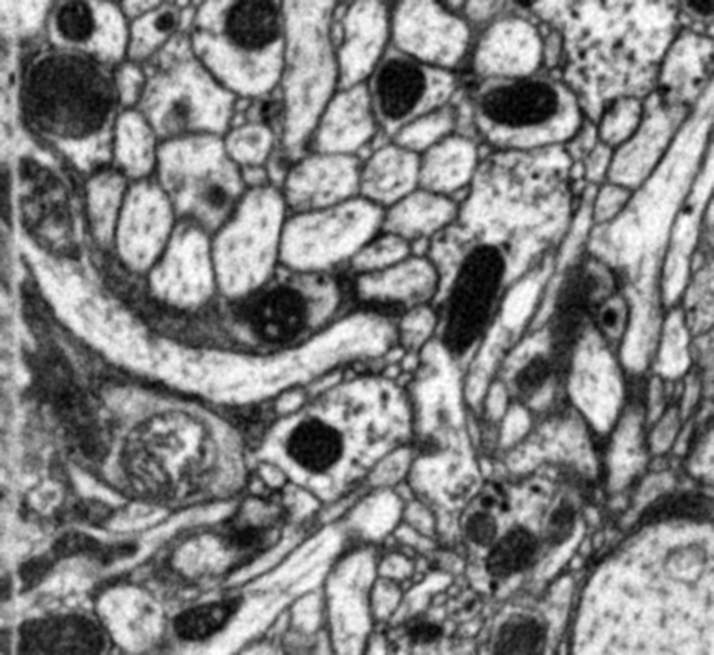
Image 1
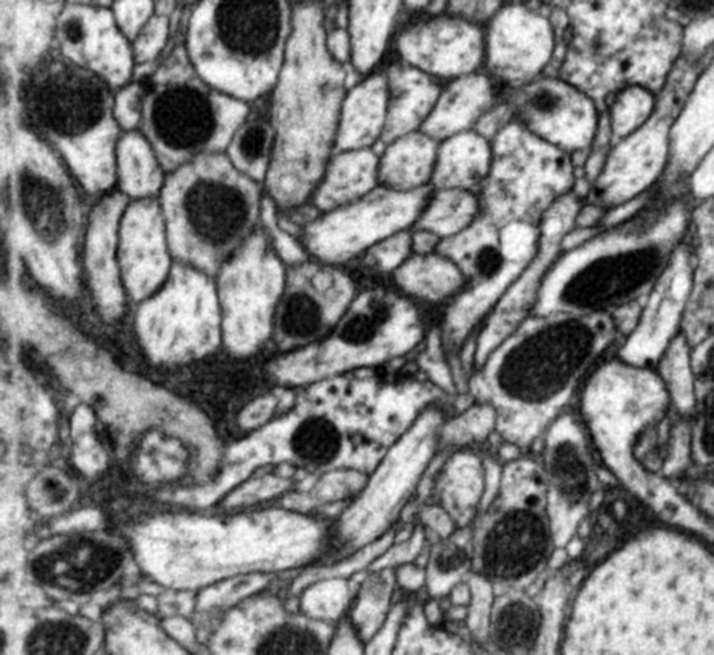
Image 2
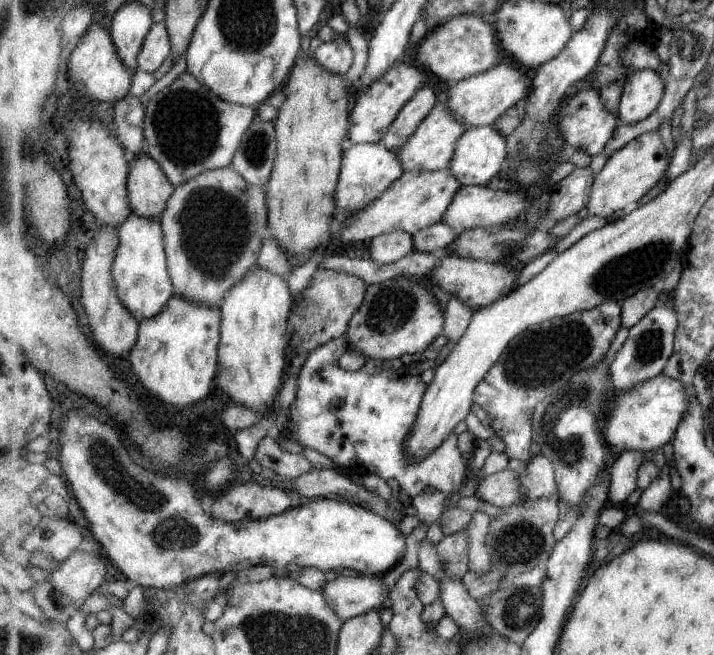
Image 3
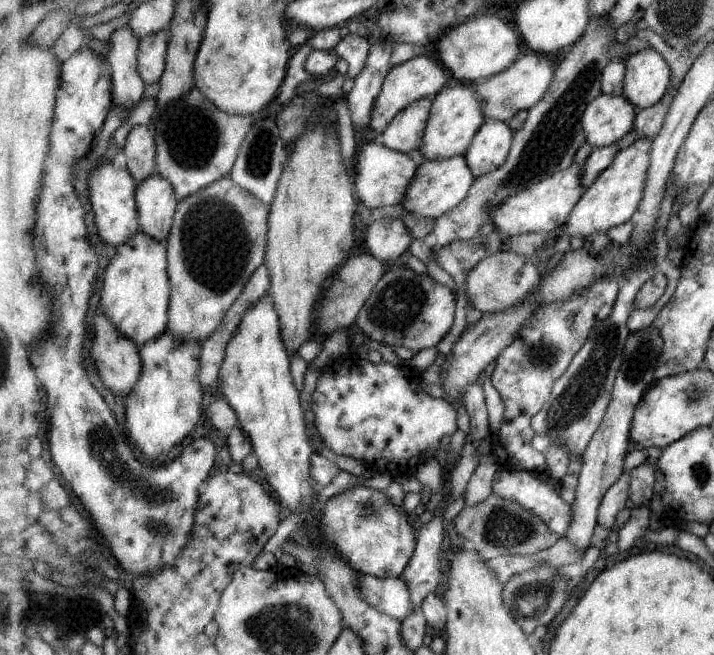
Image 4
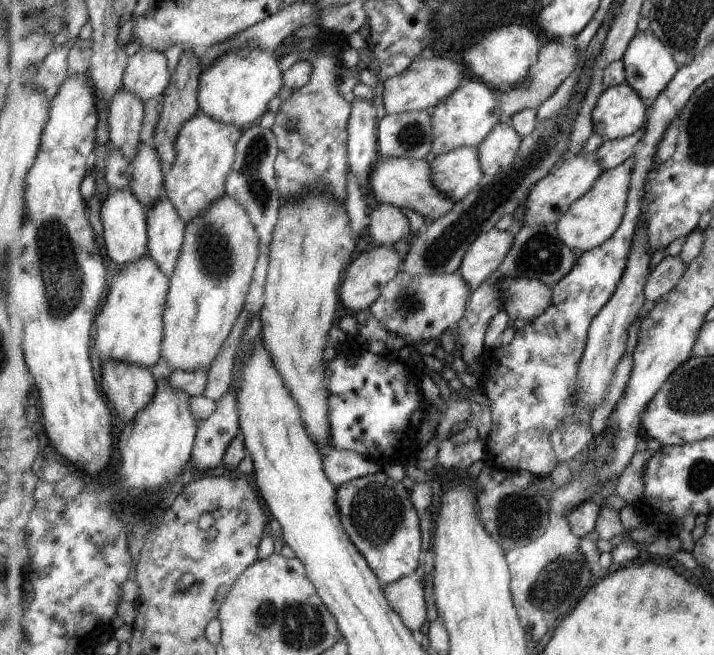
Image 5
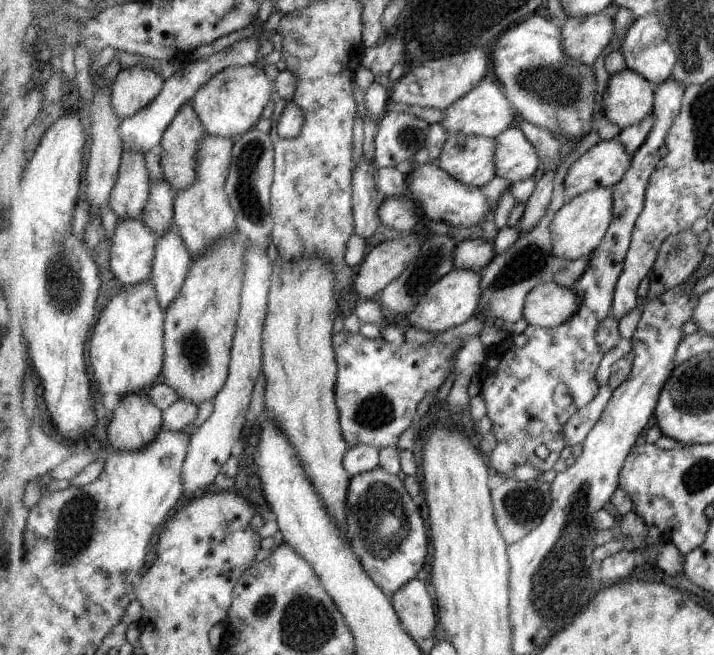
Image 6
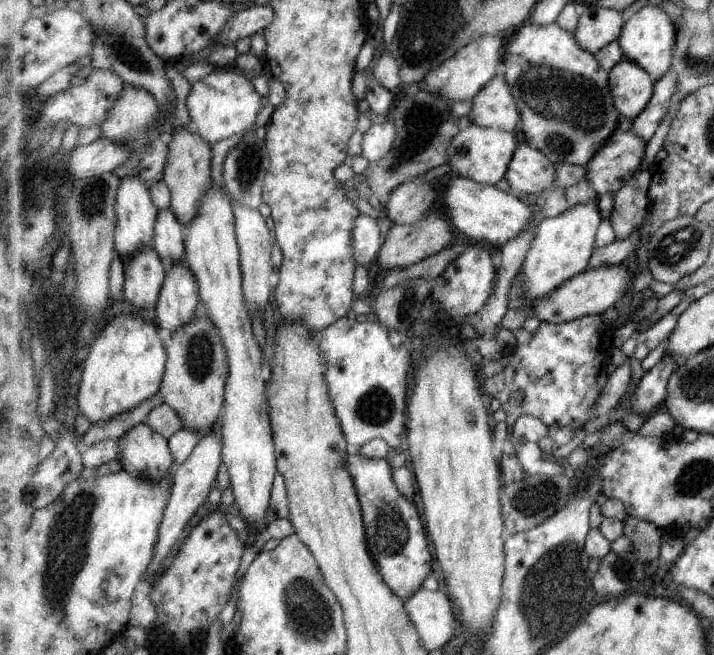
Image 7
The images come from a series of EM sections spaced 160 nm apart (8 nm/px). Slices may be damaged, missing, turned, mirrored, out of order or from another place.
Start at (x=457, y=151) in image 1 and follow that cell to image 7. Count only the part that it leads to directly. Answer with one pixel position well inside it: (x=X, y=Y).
(x=531, y=173)

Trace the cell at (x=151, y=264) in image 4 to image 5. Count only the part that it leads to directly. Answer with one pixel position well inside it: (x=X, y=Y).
(x=131, y=326)

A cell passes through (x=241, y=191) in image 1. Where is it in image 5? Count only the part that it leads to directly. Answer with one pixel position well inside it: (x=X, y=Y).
(x=212, y=282)

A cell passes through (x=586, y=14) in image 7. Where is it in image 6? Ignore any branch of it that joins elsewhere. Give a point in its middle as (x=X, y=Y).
(x=584, y=39)

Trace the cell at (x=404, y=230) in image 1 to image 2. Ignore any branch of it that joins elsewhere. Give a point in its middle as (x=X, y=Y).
(x=452, y=211)

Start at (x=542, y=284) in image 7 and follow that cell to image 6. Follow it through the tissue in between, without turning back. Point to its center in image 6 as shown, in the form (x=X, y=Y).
(x=579, y=229)

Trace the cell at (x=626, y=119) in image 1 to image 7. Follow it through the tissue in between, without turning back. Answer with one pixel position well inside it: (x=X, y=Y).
(x=649, y=38)

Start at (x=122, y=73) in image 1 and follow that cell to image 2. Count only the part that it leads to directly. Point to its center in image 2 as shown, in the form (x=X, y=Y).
(x=129, y=113)

